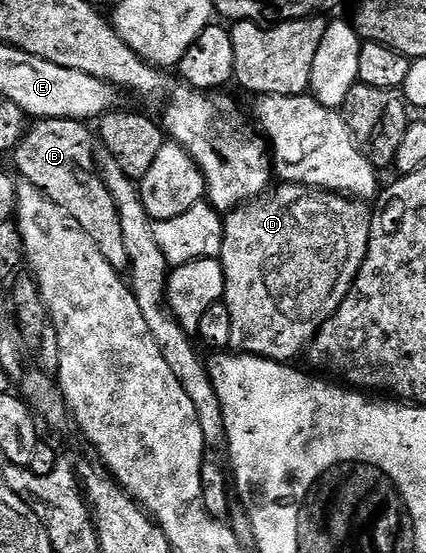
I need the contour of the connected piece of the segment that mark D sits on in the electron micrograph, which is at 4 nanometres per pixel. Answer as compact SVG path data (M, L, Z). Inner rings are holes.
M282 184L279 185L279 187L280 188L278 191L276 191L277 189L275 189L269 196L256 198L253 202L247 202L245 206L237 206L236 209L229 211L229 213L225 215L225 226L223 228L223 248L220 255L220 261L222 264L222 271L224 272L224 280L226 281L224 301L226 303L226 307L228 308L228 316L232 316L232 340L230 341L229 349L240 354L250 354L254 358L266 358L267 360L269 360L269 362L281 362L283 364L290 364L295 361L293 358L296 357L297 354L301 352L301 350L303 353L303 351L305 351L307 347L309 347L310 343L313 342L314 337L318 335L318 329L320 329L320 327L322 327L322 325L324 325L324 323L326 323L327 320L329 320L330 317L332 317L333 314L336 313L336 311L340 308L340 304L344 299L346 299L348 292L354 286L356 276L360 272L360 268L364 264L366 253L368 252L371 215L369 213L366 214L365 208L362 207L365 205L363 205L361 201L355 200L353 198L348 198L340 194L331 194L329 190L317 190L315 186L296 186L293 184Z

